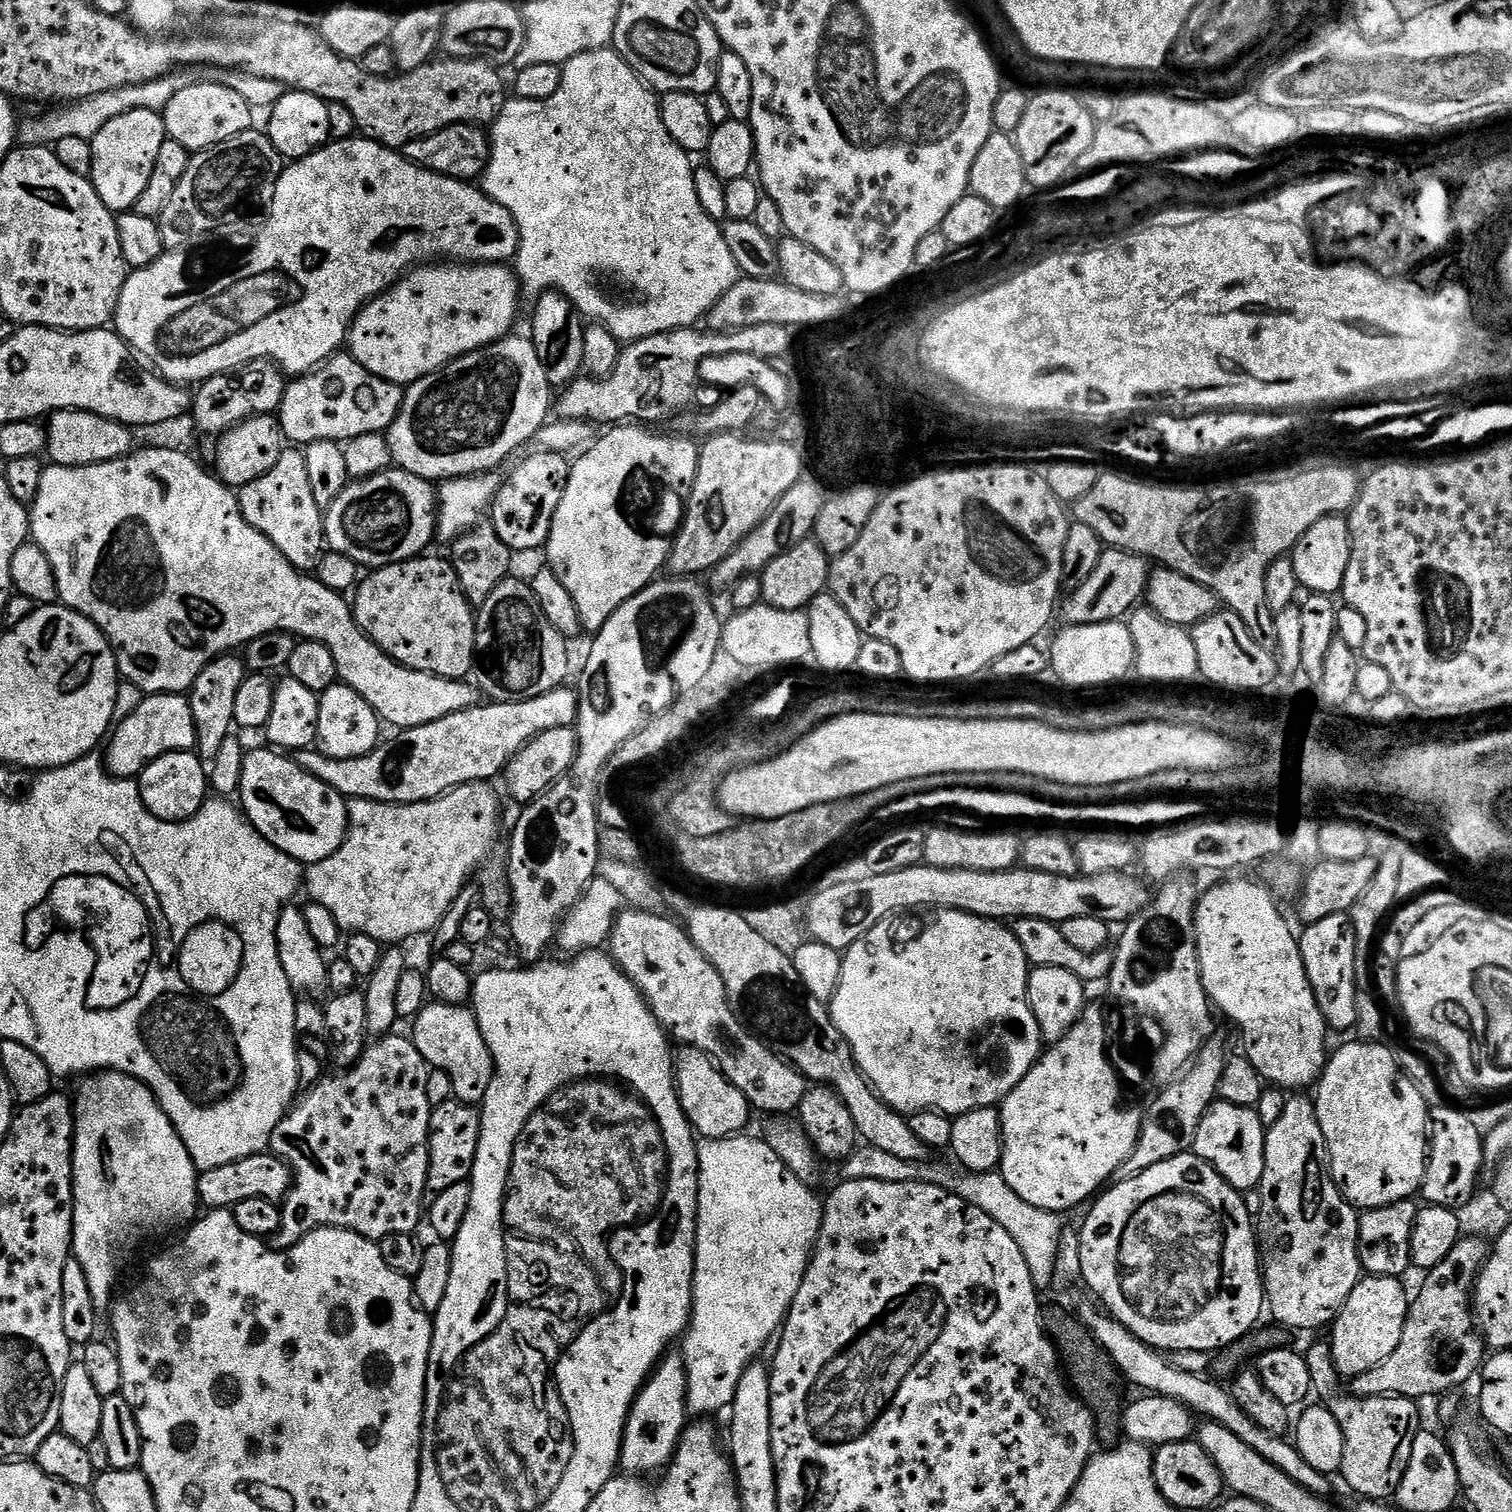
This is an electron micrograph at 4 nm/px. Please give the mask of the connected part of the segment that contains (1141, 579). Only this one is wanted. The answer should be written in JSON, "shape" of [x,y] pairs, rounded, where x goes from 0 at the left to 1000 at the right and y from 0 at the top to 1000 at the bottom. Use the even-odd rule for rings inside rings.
{"shape":[[[733,362],[729,366],[724,380],[721,380],[721,382],[718,382],[718,385],[713,390],[706,392],[702,399],[703,412],[708,414],[726,413],[732,410],[743,411],[757,396],[760,380],[761,373],[757,368],[751,368],[749,365],[743,365],[741,362]]]}

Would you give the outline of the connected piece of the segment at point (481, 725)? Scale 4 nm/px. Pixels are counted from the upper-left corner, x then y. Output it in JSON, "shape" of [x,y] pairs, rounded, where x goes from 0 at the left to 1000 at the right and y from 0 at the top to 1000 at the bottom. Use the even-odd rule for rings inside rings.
{"shape":[[[371,454],[358,459],[356,462],[351,462],[348,464],[320,464],[314,468],[303,470],[303,472],[295,472],[295,475],[290,475],[290,478],[282,478],[282,480],[267,482],[256,492],[252,491],[241,500],[234,501],[218,501],[208,494],[202,495],[195,498],[194,502],[200,509],[208,512],[216,520],[224,522],[224,525],[230,529],[247,529],[256,532],[276,532],[282,529],[289,529],[294,526],[300,521],[306,519],[316,519],[327,517],[327,513],[334,510],[336,505],[344,498],[356,485],[361,485],[361,483],[378,481],[381,478],[381,473],[384,469],[384,462],[380,454]]]}

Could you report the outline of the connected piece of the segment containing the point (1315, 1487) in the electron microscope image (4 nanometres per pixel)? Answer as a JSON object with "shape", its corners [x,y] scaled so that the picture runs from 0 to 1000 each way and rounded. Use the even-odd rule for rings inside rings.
{"shape":[[[724,862],[722,862],[717,862],[713,865],[714,873],[721,880],[721,882],[724,882],[724,885],[728,888],[729,893],[731,893],[731,896],[734,896],[741,911],[745,915],[747,913],[750,917],[755,918],[753,920],[757,922],[776,925],[779,928],[788,931],[792,937],[811,943],[811,946],[819,948],[819,951],[821,951],[821,954],[824,954],[824,956],[827,956],[827,959],[832,959],[832,962],[835,962],[835,964],[837,964],[837,967],[843,967],[843,970],[845,970],[845,972],[848,972],[848,975],[853,976],[859,983],[862,983],[868,989],[876,991],[882,989],[880,987],[882,977],[878,974],[869,972],[869,970],[866,970],[866,967],[864,967],[864,964],[861,964],[861,962],[857,958],[857,956],[854,952],[837,948],[837,946],[835,946],[835,943],[829,943],[829,940],[827,940],[825,935],[816,927],[814,920],[809,915],[796,909],[785,908],[784,906],[780,906],[779,903],[775,902],[772,896],[768,896],[765,892],[753,886],[747,878],[740,876],[736,870],[733,870],[729,864],[726,864]]]}

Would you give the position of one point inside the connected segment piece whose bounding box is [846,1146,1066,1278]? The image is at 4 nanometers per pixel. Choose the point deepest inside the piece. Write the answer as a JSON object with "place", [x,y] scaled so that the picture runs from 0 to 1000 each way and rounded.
{"place":[687,815]}

